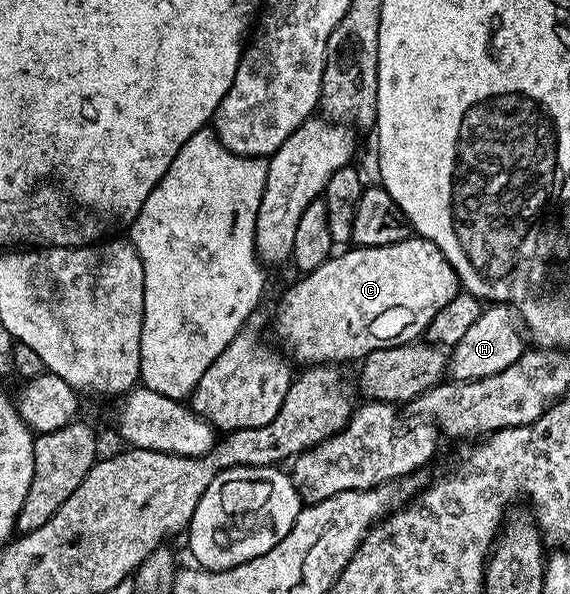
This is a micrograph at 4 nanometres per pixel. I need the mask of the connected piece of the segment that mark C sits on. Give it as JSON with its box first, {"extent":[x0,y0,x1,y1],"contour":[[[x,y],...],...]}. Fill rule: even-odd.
{"extent":[275,238,461,366],"contour":[[[422,238],[372,248],[351,246],[340,252],[299,278],[303,280],[279,300],[275,336],[296,365],[339,366],[342,360],[362,361],[373,350],[418,341],[437,310],[461,291],[445,254]]]}

